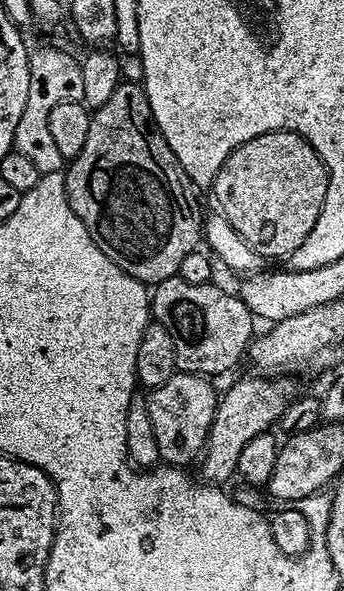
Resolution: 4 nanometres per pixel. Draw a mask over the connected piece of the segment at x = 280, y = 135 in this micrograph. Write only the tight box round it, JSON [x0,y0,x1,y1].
[212,131,327,258]

